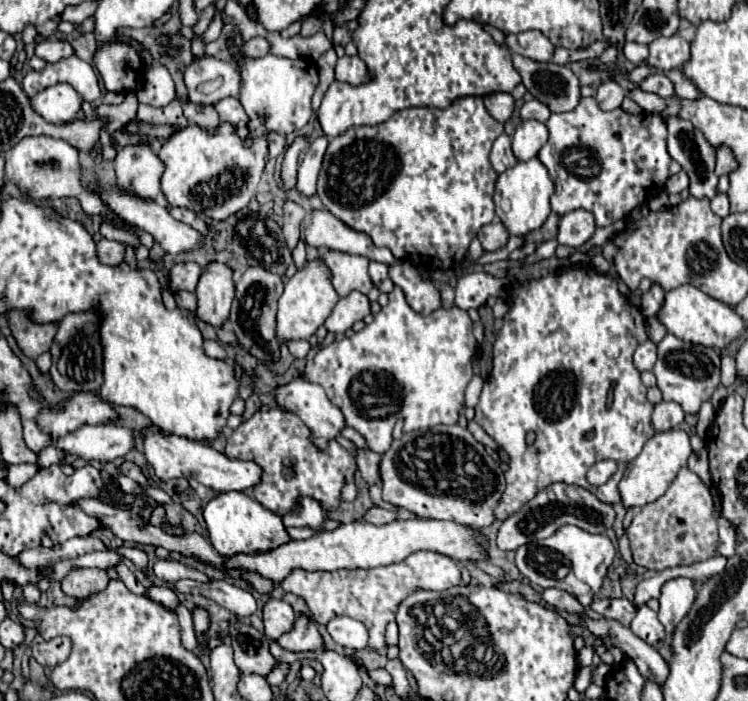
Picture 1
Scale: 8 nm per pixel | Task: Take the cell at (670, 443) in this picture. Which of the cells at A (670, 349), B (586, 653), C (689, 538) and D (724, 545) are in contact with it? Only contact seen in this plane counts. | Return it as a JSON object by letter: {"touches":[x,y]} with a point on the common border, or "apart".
{"A":"apart","B":"apart","C":{"touches":[665,490]},"D":"apart"}

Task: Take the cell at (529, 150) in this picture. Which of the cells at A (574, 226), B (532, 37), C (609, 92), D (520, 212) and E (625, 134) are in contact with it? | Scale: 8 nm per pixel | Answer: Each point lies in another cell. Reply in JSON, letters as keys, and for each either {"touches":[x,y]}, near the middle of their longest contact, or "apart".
{"A":"apart","B":"apart","C":"apart","D":{"touches":[527,160]},"E":{"touches":[546,141]}}

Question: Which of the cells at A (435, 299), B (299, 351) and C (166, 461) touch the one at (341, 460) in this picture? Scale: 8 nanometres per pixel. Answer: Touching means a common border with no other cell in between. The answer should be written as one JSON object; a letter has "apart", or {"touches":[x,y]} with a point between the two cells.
{"A":"apart","B":"apart","C":{"touches":[248,459]}}

